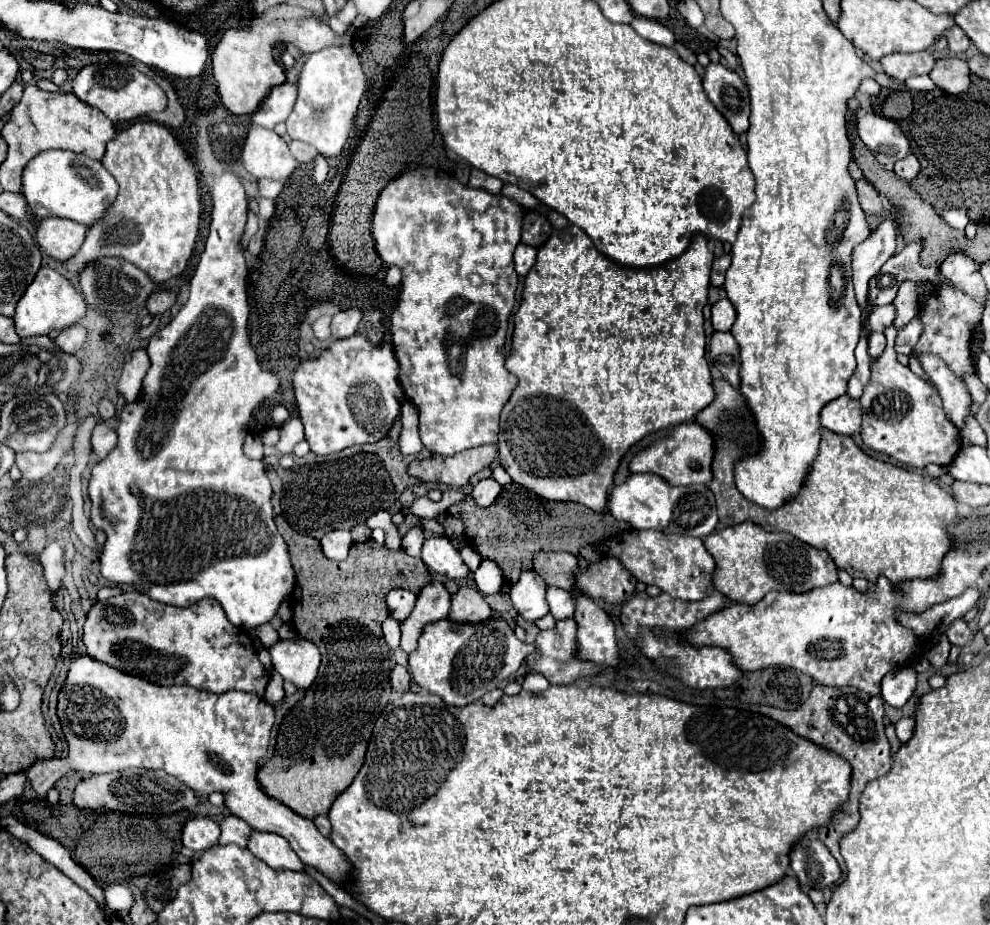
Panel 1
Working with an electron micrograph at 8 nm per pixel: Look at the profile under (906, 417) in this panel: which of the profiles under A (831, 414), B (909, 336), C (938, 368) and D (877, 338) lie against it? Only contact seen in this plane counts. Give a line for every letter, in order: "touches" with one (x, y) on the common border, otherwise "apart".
A: touches (862, 415)
B: touches (894, 343)
C: touches (944, 410)
D: touches (884, 347)

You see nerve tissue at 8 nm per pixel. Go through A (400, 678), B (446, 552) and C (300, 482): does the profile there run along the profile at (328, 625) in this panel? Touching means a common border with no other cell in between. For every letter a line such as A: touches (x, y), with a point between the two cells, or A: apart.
A: touches (389, 677)
B: touches (424, 564)
C: touches (296, 530)

